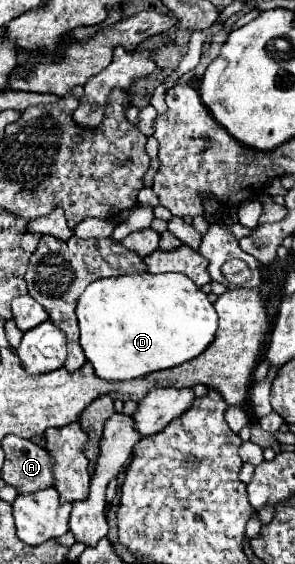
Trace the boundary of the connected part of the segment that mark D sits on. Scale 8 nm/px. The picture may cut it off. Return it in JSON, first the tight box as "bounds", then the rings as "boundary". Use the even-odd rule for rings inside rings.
{"bounds":[76,274,218,380],"boundary":[[[134,274],[96,280],[76,308],[80,344],[104,380],[132,380],[196,358],[212,340],[218,316],[206,294],[184,274]]]}

